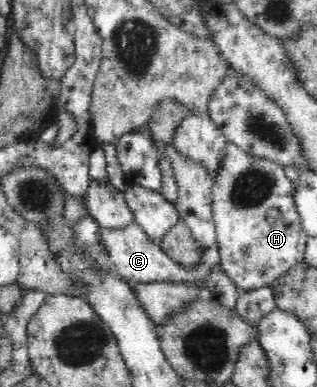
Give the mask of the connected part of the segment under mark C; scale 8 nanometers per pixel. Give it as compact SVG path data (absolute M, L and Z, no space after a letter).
M135 221L129 223L125 228L109 230L108 228L99 228L99 237L101 245L105 247L109 259L115 267L118 274L129 283L149 284L157 282L167 283L189 283L197 285L199 289L204 290L204 295L208 297L211 293L207 291L208 281L213 268L220 265L219 248L217 243L209 246L209 249L203 254L201 262L195 268L185 268L174 262L158 245L149 239L149 235Z

